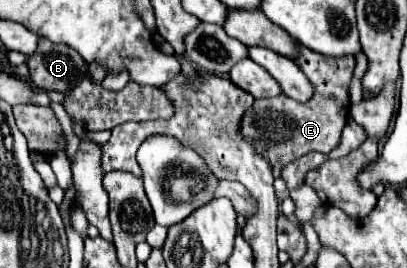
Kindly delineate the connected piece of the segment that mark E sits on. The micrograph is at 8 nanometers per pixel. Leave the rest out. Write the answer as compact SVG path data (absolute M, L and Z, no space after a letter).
M300 45L300 53L296 57L296 63L302 67L302 71L308 79L316 81L316 97L312 97L308 103L296 103L294 99L290 99L286 95L278 95L274 99L256 99L254 105L242 115L242 121L240 121L240 131L242 131L244 141L250 143L256 149L256 153L266 157L270 167L274 167L274 165L284 167L310 151L330 153L338 145L342 129L348 121L348 113L346 113L346 103L350 107L348 85L352 79L352 71L356 67L356 59L354 57L322 57L320 53L314 53L310 49L302 49L302 45Z

